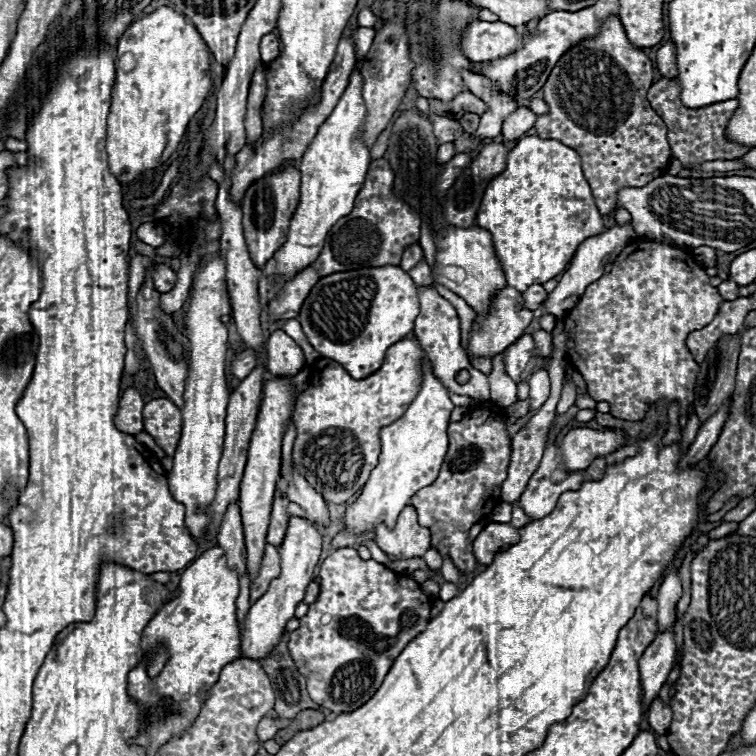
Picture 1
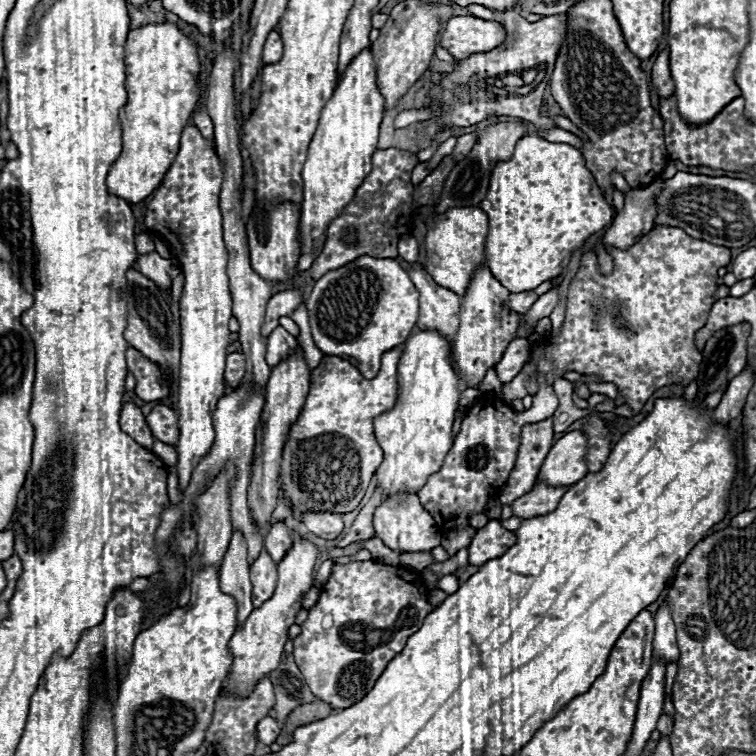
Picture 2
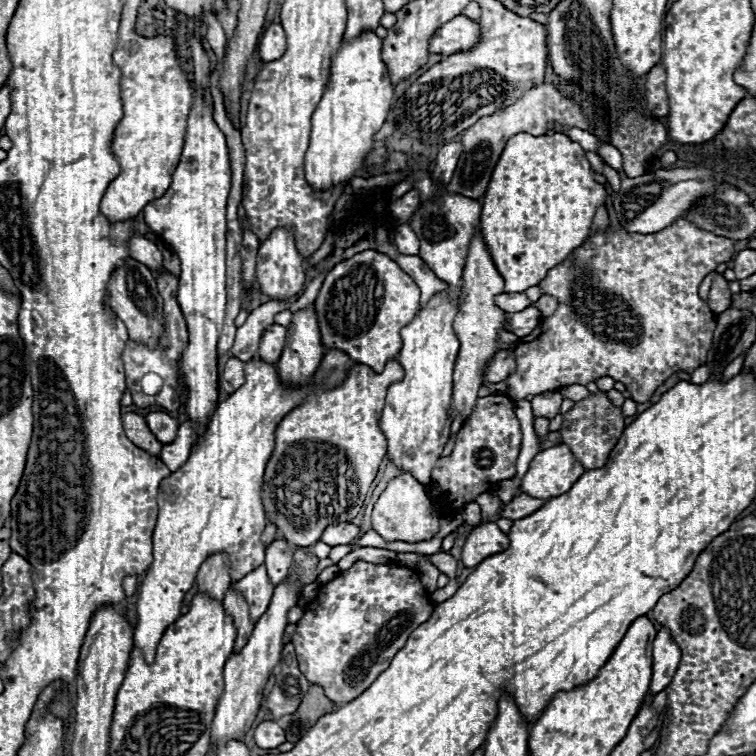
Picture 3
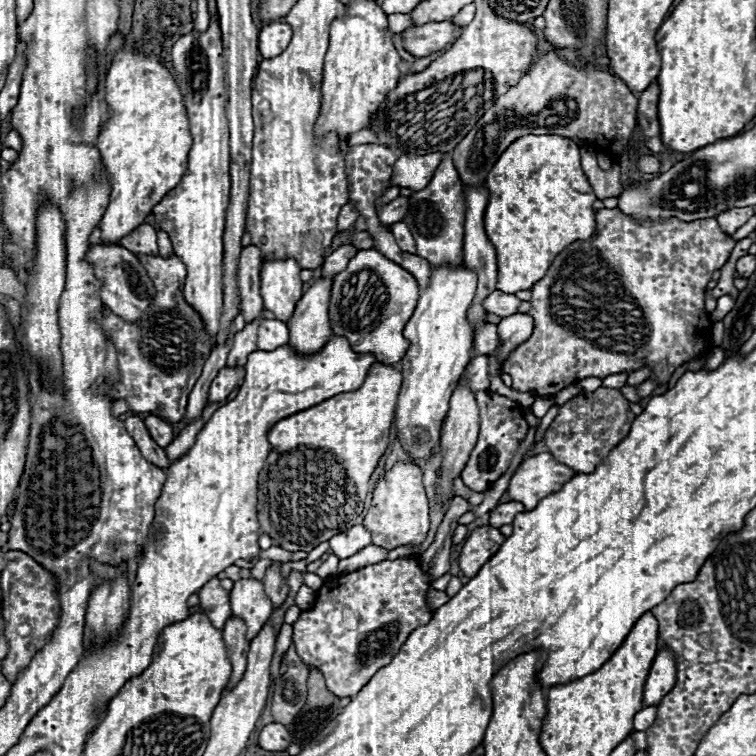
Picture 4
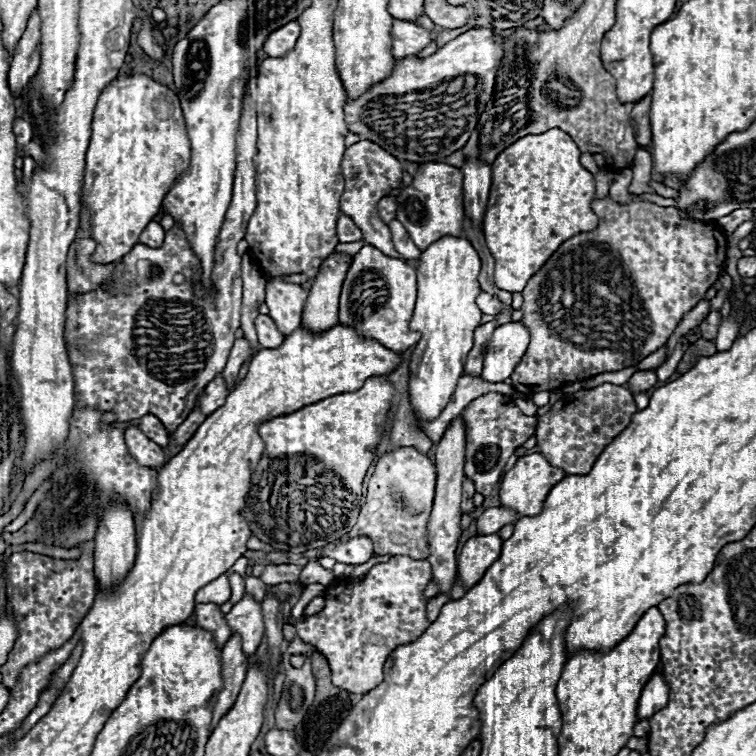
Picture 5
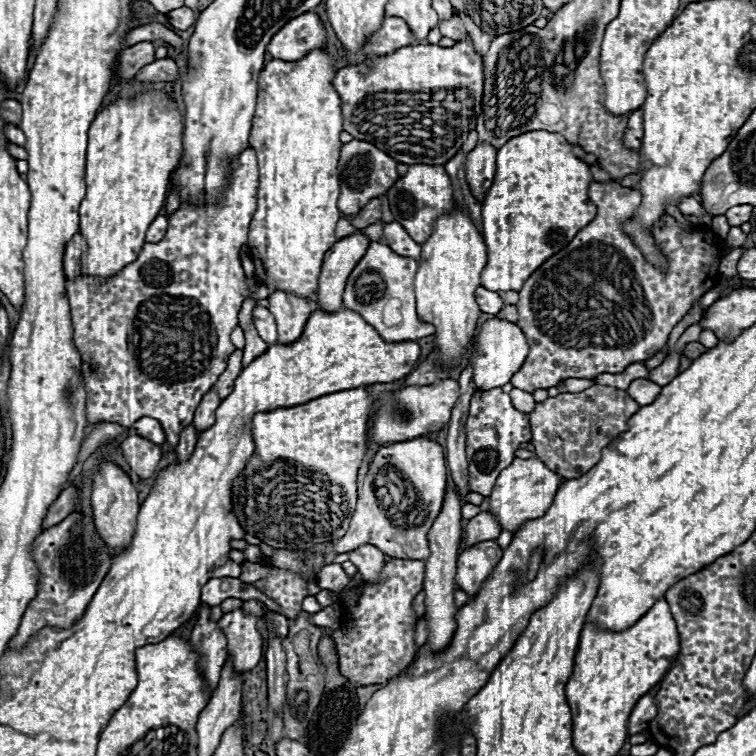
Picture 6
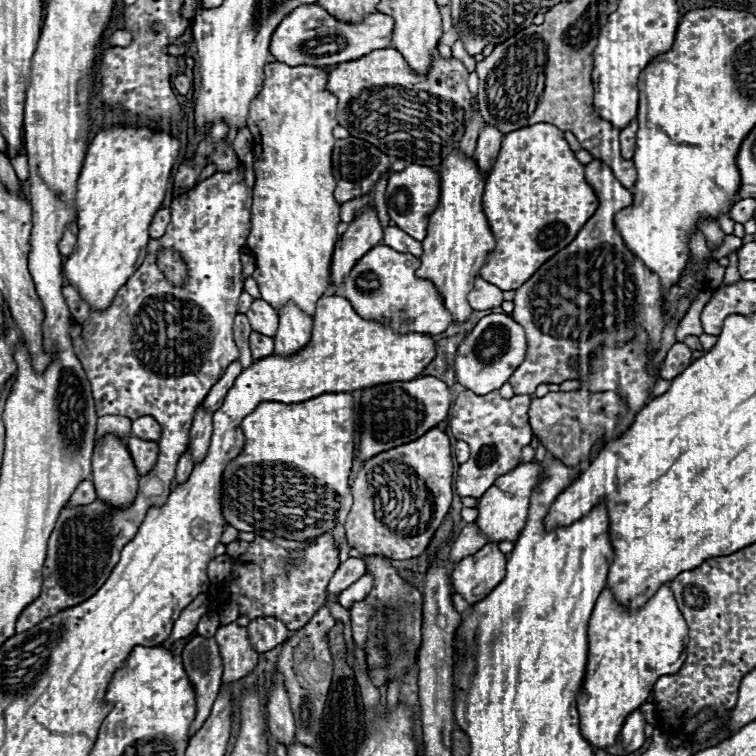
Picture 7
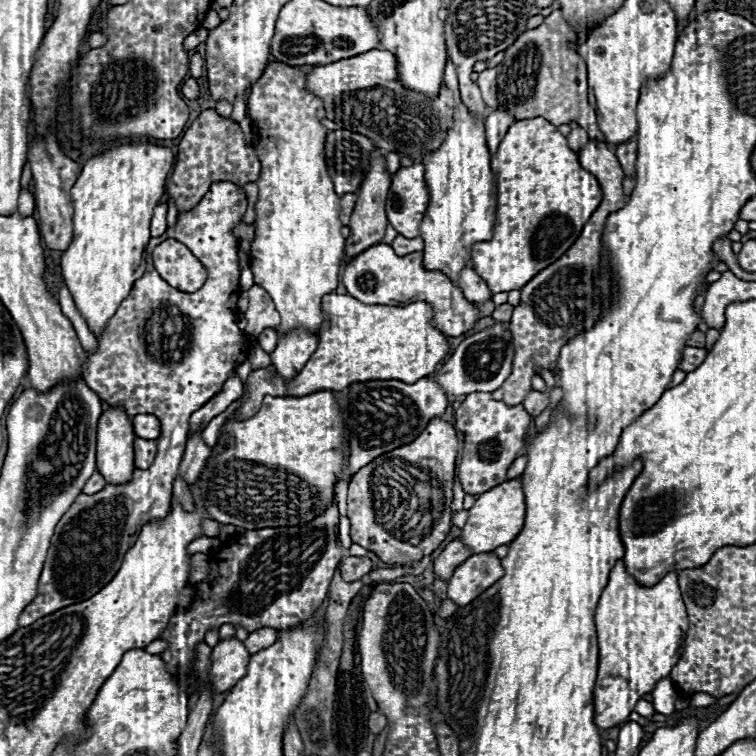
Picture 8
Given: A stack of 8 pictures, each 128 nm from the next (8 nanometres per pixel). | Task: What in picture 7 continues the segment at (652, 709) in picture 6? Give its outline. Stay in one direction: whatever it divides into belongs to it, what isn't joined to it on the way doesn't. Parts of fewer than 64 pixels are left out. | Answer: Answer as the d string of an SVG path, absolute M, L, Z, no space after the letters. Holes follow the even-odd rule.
M634 710L626 718L622 732L620 732L620 738L622 738L622 746L626 748L628 754L644 744L644 724L646 724L646 720L644 720L642 710Z

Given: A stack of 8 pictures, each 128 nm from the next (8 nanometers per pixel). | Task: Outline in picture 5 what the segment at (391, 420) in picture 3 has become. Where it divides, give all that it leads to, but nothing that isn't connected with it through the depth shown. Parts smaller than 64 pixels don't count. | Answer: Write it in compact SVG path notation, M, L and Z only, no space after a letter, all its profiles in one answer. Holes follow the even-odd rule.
M444 236L428 246L418 262L418 300L410 330L420 332L422 338L410 356L408 394L416 420L430 422L440 416L452 398L474 344L474 330L480 326L482 312L476 306L476 296L480 294L480 258L468 240Z

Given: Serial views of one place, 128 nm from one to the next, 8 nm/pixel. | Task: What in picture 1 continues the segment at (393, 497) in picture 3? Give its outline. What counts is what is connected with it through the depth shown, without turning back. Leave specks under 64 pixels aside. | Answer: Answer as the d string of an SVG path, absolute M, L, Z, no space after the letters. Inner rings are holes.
M406 506L400 512L398 522L392 530L384 528L384 524L380 524L380 528L376 530L374 542L378 544L380 550L384 550L388 556L392 556L396 560L416 558L416 556L424 556L428 552L430 532L428 532L428 528L418 524L414 508Z

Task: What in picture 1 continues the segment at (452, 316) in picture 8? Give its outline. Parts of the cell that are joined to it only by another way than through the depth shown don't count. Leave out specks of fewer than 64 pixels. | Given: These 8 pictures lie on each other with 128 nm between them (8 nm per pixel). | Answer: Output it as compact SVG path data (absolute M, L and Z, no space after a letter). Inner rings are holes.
M380 266L322 276L296 320L324 358L340 362L352 378L360 380L382 366L386 350L414 328L418 312L418 290L412 278L400 266Z

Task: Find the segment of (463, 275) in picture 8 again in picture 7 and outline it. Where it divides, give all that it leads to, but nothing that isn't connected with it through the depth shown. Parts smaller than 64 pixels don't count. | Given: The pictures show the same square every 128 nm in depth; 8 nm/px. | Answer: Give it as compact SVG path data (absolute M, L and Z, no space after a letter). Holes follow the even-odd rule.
M476 278L476 284L472 292L468 294L468 302L474 310L494 310L504 302L504 298L502 298L500 288Z

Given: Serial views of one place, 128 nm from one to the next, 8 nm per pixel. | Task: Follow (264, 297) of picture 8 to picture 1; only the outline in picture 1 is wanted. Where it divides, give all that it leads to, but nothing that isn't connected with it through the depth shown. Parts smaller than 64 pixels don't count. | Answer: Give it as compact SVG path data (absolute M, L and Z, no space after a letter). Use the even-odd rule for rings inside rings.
M276 330L266 342L268 350L268 372L278 378L296 376L304 366L302 348L284 332Z

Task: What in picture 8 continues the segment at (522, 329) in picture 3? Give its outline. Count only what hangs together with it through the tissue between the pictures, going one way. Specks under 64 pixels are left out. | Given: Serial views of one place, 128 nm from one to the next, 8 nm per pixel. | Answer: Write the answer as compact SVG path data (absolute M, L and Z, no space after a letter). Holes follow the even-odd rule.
M496 322L488 328L482 328L480 332L464 338L460 346L454 350L454 354L442 364L436 382L442 386L446 394L472 394L472 392L494 392L504 384L504 380L512 372L512 360L514 360L514 336L512 332L502 324Z

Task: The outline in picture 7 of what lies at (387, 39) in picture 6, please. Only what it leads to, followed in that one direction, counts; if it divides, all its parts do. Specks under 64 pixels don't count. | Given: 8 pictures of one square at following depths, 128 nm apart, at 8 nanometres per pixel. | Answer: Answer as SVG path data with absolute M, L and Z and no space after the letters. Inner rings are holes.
M306 4L292 10L280 22L276 32L272 34L270 54L278 62L284 62L288 66L342 64L344 60L358 60L368 52L392 46L392 30L394 30L394 20L380 12L366 16L362 24L344 24L328 16L328 12L324 12L324 8L320 8L318 4Z

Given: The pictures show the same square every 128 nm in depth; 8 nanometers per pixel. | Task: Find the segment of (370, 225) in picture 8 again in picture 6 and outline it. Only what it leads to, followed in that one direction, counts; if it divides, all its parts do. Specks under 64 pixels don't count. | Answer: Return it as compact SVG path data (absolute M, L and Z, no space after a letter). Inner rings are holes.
M360 232L338 240L324 258L322 274L318 278L316 304L320 310L334 314L342 308L342 292L352 268L360 262L370 240Z

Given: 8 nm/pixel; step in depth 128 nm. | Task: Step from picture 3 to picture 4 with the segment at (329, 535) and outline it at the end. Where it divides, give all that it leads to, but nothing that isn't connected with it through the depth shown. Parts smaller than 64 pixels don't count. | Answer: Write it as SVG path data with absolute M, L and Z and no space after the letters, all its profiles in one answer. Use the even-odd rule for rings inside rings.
M356 524L356 526L348 528L346 532L332 536L328 540L328 544L330 544L330 550L342 560L342 558L356 554L360 548L368 546L370 544L370 532L362 524Z

